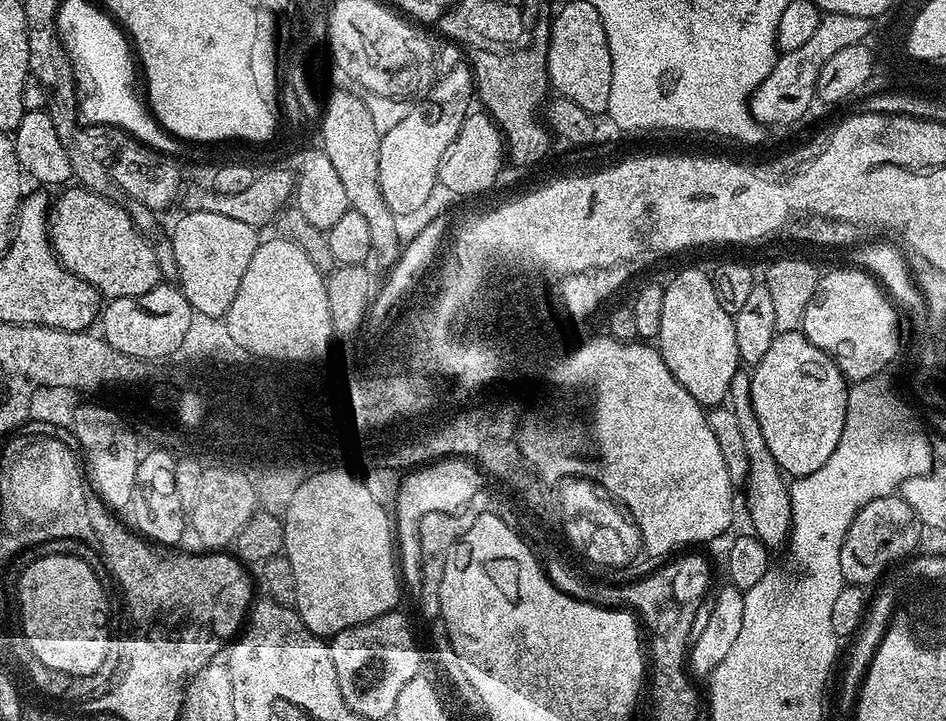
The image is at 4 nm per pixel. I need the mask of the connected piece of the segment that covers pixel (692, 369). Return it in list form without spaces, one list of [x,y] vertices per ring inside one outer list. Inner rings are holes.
[[[684,268],[672,280],[672,285],[667,285],[664,306],[664,323],[658,337],[658,343],[664,349],[666,358],[670,362],[670,366],[674,366],[674,374],[678,374],[678,378],[682,378],[682,382],[686,382],[686,386],[690,386],[690,390],[694,390],[694,394],[698,394],[698,398],[710,410],[720,410],[728,403],[728,395],[730,394],[730,374],[734,370],[737,360],[740,359],[740,351],[738,350],[738,330],[736,329],[736,321],[730,314],[726,314],[726,310],[722,310],[722,301],[718,299],[718,286],[716,285],[716,277],[711,271],[707,272],[704,268]]]

